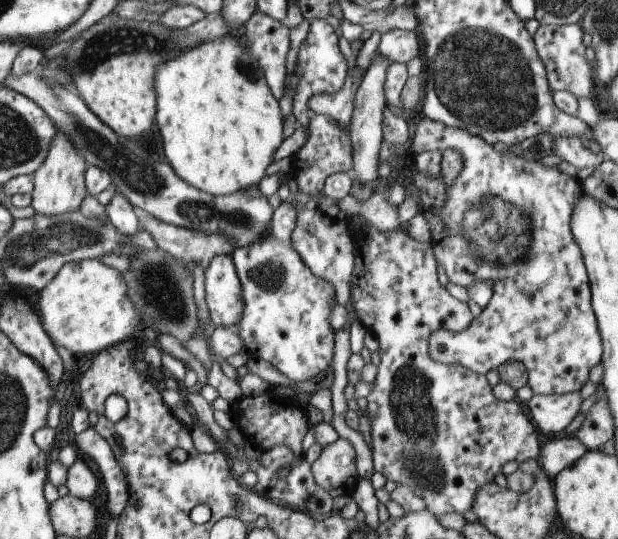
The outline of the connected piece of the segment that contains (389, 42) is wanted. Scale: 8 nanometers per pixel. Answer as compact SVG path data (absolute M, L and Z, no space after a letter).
M389 30L381 34L377 52L386 56L390 63L406 64L422 56L421 45L417 30Z

